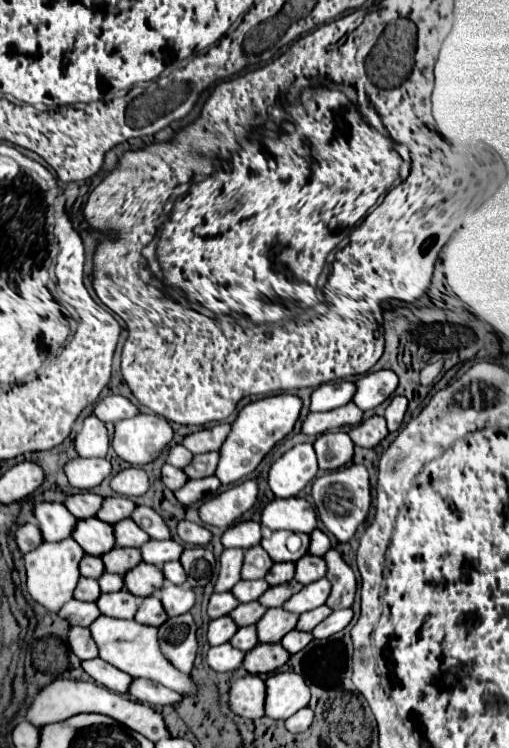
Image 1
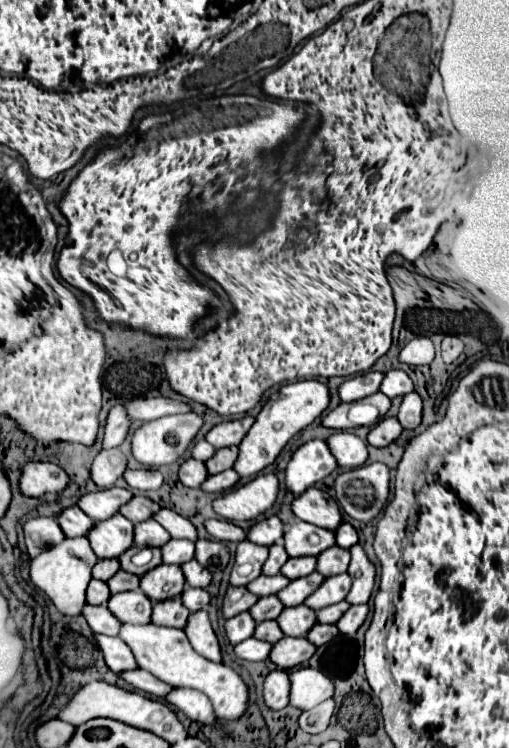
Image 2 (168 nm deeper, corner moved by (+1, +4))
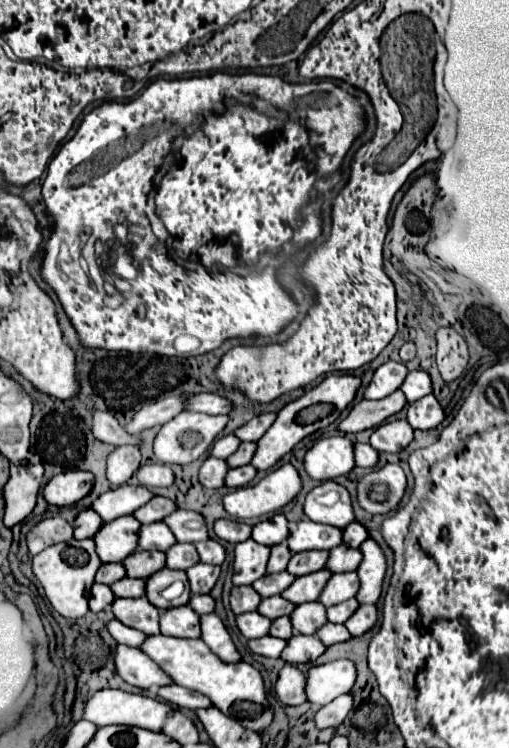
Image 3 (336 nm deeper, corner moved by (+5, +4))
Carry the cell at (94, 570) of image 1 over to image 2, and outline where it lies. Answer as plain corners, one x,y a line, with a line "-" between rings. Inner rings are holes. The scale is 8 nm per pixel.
111,558
111,560
99,560
99,562
95,564
95,568
93,568
93,578
105,580
105,582
107,582
107,580
113,578
119,570
121,570
121,564
119,564
117,558

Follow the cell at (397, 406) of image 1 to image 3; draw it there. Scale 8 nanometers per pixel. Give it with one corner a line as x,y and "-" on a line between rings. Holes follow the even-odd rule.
431,394
411,402
407,408
407,422
411,424
411,428
429,430
429,428
435,428
437,424
441,424
443,418
445,418
443,408

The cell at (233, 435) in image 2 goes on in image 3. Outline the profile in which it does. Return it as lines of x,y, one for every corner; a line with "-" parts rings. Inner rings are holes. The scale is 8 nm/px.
271,412
255,416
247,424
239,426
237,430
233,430
233,436
239,436
241,442
255,442
265,434
265,430
273,424
273,420
275,420
275,414
271,414

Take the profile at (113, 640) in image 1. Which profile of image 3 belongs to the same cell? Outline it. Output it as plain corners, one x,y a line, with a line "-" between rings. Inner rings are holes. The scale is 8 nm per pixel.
147,636
139,646
141,652
151,656
167,676
179,686
203,692
221,712
235,718
247,730
263,730
273,720
273,712
265,700
265,686
261,674
247,662
225,664
221,662
201,640
191,638
171,638
171,636

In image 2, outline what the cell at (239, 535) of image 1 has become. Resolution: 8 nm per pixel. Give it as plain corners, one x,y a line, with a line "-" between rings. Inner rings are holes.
277,516
261,520
247,530
247,538
255,544
271,546
283,538
283,522

